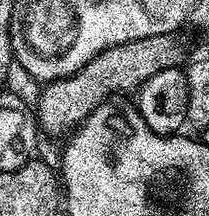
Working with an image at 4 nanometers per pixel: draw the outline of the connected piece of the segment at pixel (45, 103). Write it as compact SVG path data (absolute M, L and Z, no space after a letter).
M164 33L104 49L99 55L95 55L95 59L91 59L91 63L87 63L69 77L48 82L35 102L37 108L35 121L40 132L64 138L66 134L84 123L89 118L89 114L106 104L112 98L109 97L112 93L136 94L142 83L151 75L155 75L155 71L180 66L186 57L181 50L179 38L177 33Z

